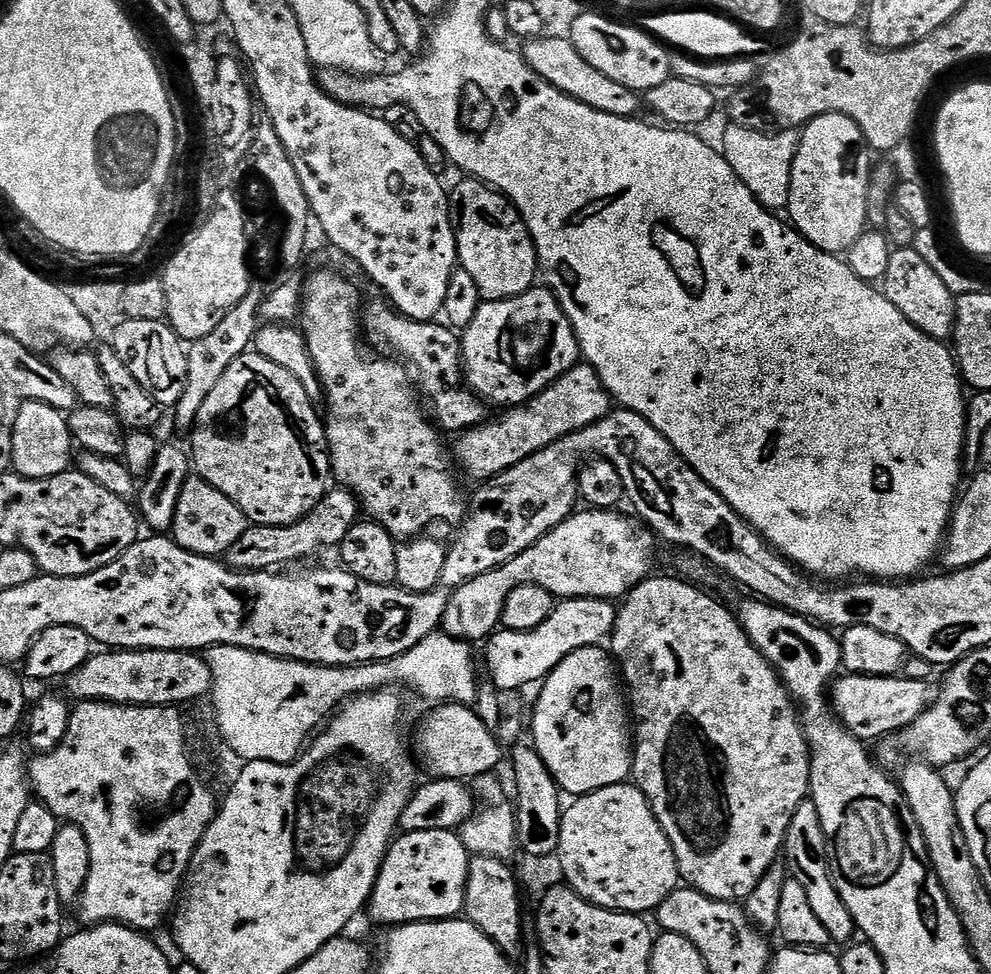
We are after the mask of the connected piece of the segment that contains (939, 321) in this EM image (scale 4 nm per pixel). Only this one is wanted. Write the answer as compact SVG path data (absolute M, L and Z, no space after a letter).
M915 247L897 248L893 251L890 267L882 281L882 291L886 299L894 302L894 306L898 306L898 310L902 310L902 314L918 330L941 342L953 339L956 330L957 297L952 289L946 286L946 282L942 282L938 274L934 274L930 262L925 262Z

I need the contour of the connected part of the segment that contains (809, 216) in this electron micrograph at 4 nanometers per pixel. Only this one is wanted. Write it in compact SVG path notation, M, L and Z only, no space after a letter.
M827 112L804 125L799 136L800 145L796 148L796 157L790 160L792 173L788 187L787 219L791 227L809 240L819 252L847 253L848 248L854 246L854 242L858 242L858 238L869 227L868 183L872 177L874 156L868 147L864 131L850 118L846 118L846 114Z

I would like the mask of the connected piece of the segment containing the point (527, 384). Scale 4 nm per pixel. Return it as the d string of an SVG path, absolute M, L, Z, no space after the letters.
M533 286L529 292L509 300L490 300L481 303L474 322L462 332L462 351L464 354L464 375L469 388L485 402L493 405L522 406L533 400L539 392L555 382L559 376L581 363L580 343L574 334L568 315L556 300L556 295L544 286Z

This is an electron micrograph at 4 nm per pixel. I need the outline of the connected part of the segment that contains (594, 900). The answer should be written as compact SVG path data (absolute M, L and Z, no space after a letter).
M625 782L575 797L571 803L569 808L567 805L563 809L560 818L558 853L567 887L575 890L586 902L612 912L648 914L659 908L661 902L681 883L682 877L674 850L642 789L637 788L635 783Z

